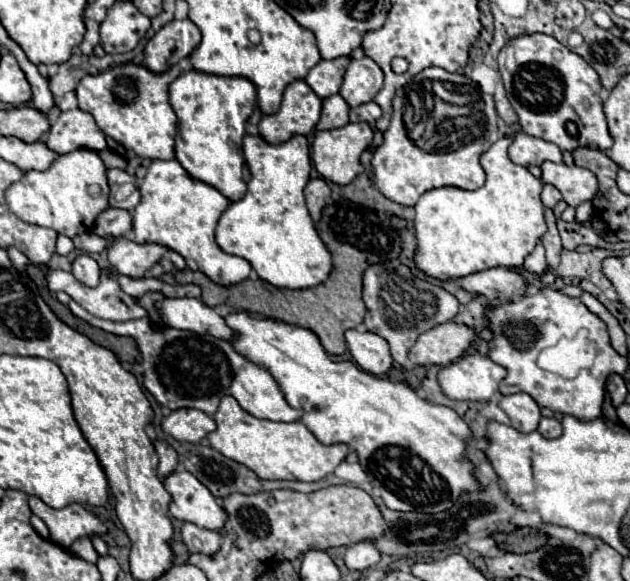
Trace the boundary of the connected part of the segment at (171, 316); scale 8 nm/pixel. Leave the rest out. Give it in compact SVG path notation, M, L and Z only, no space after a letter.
M164 298L156 302L156 310L160 312L162 322L170 328L210 334L224 340L230 340L234 336L224 318L198 298Z

